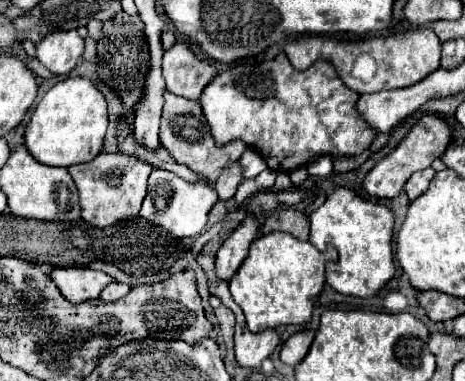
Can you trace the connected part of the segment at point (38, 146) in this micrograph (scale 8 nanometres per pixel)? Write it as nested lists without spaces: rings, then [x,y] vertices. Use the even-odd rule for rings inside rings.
[[[67,78],[57,82],[33,110],[25,128],[25,148],[37,162],[47,166],[85,164],[101,152],[107,124],[107,102],[95,84],[87,78]]]

